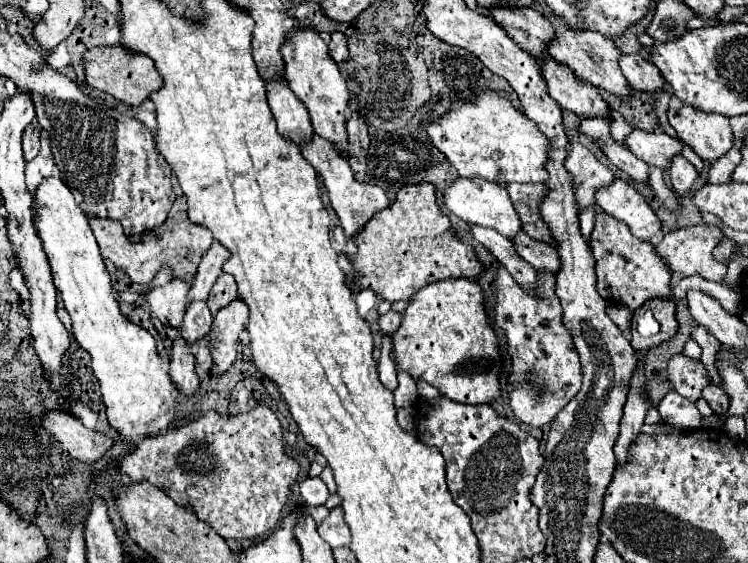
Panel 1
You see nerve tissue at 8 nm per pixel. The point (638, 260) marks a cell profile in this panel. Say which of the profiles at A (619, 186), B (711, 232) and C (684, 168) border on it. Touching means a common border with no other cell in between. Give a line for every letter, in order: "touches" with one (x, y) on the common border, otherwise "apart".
A: touches (623, 222)
B: touches (663, 260)
C: apart

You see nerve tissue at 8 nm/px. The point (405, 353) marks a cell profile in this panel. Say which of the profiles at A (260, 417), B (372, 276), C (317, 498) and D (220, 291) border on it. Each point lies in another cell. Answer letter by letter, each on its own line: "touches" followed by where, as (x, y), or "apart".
A: apart
B: touches (440, 280)
C: apart
D: apart

